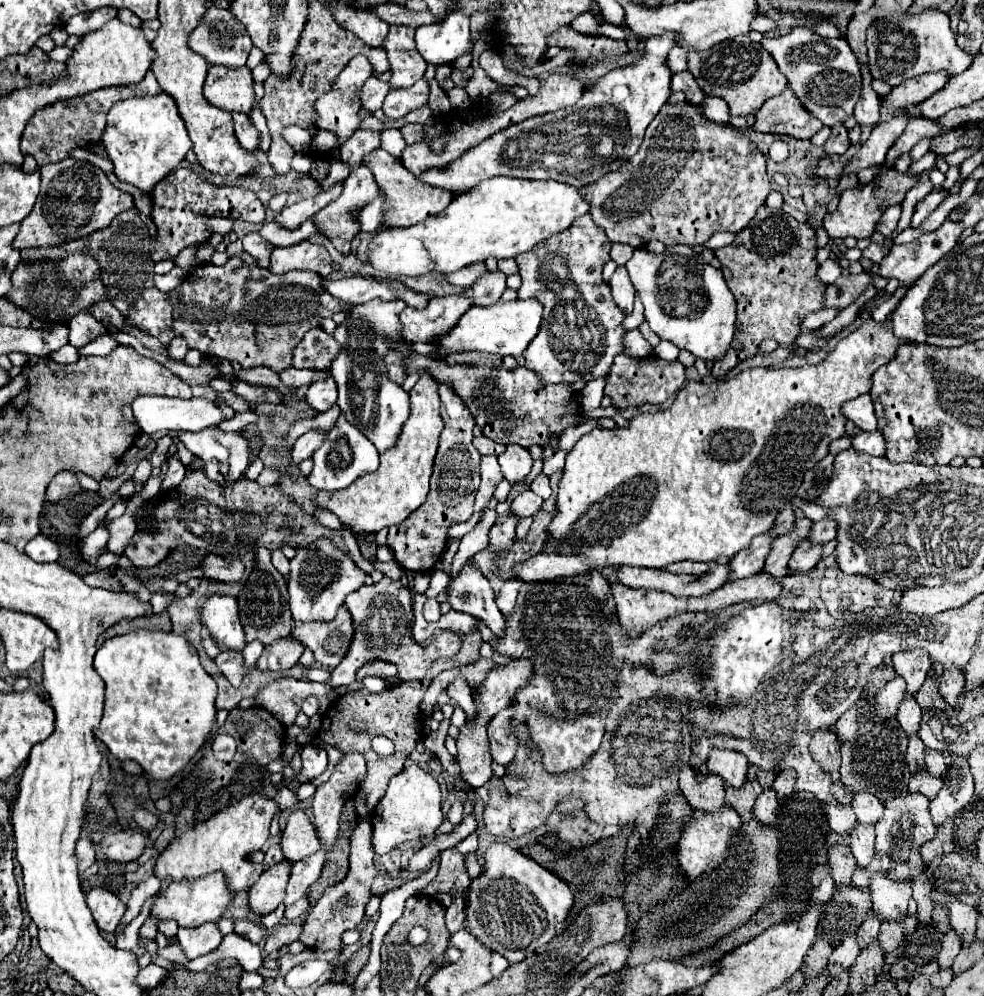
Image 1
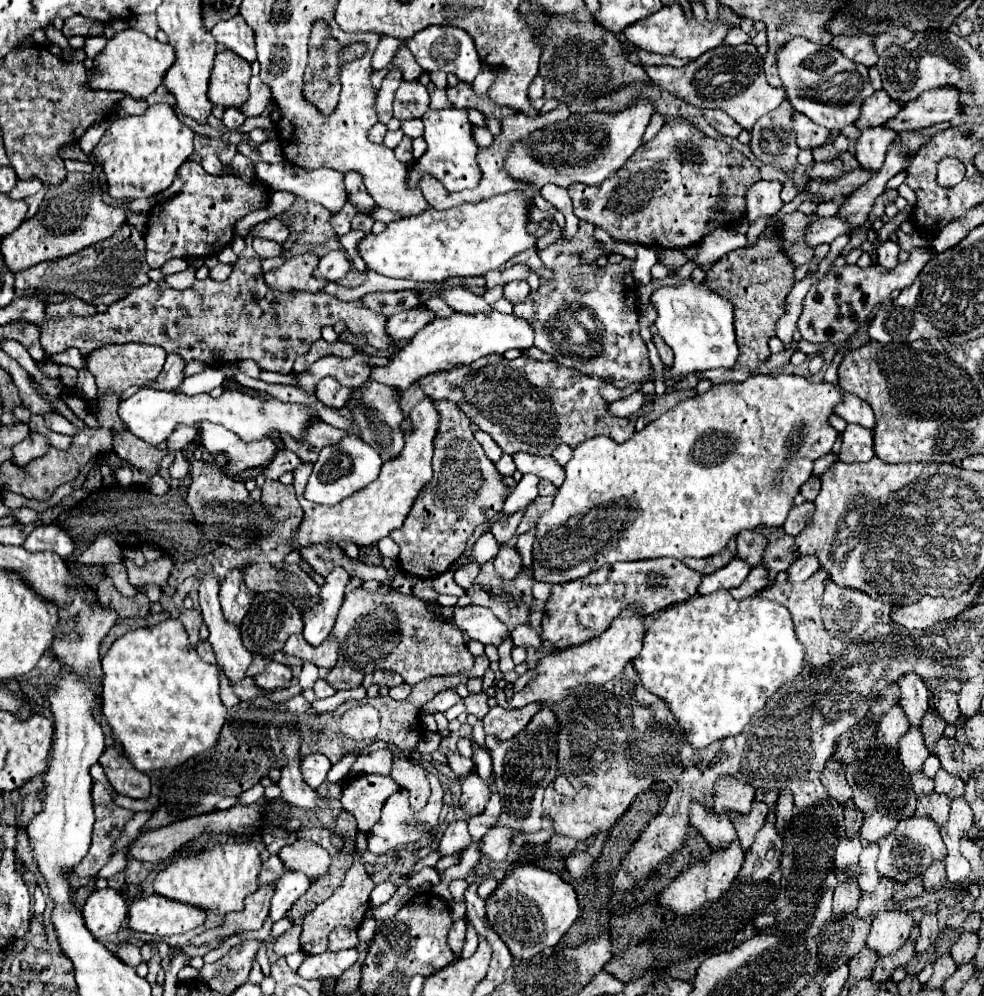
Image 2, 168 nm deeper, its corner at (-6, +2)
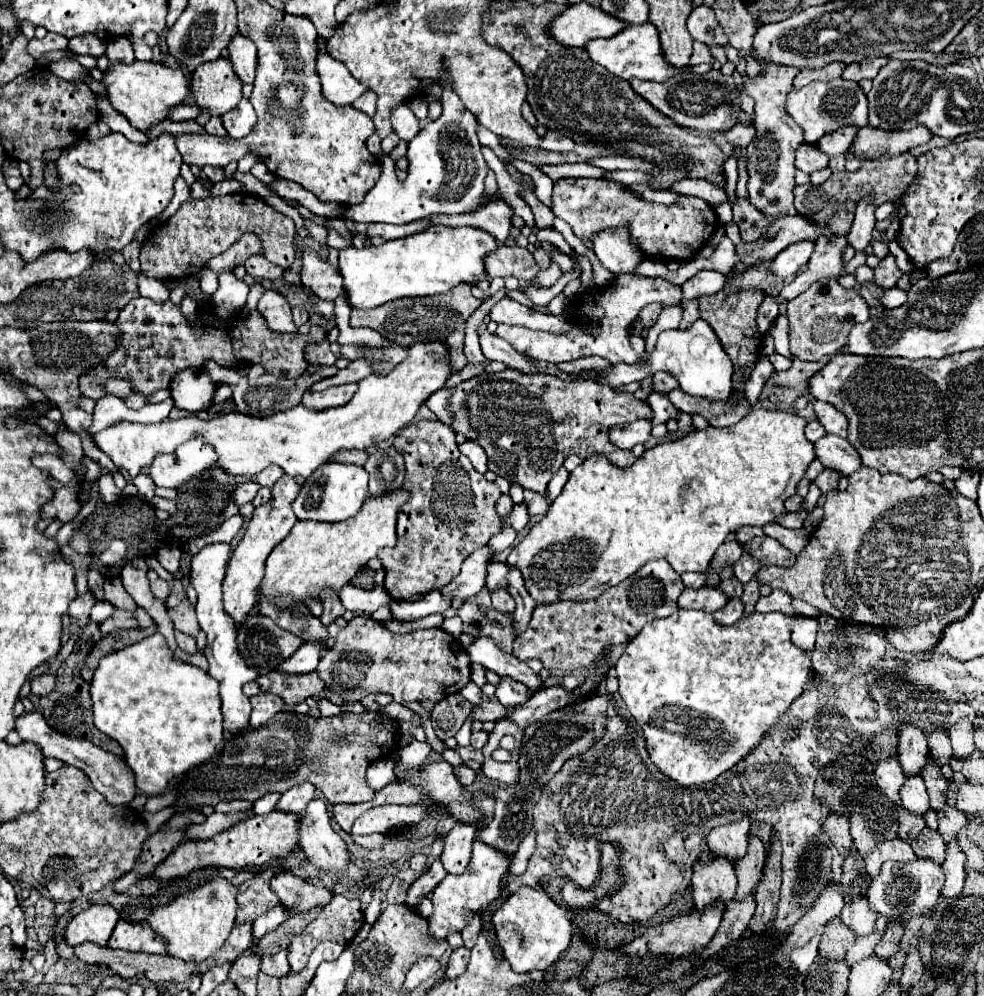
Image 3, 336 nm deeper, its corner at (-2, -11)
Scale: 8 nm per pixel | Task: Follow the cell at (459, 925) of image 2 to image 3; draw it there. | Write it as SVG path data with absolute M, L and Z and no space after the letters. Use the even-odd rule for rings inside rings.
M460 947L460 949L452 951L452 957L450 957L450 963L448 963L448 969L446 969L446 977L448 979L460 977L466 971L468 959L470 959L470 951L466 947Z

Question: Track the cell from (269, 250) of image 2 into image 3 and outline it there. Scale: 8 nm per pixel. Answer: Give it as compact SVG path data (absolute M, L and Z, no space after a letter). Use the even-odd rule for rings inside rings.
M252 255L252 257L244 263L244 267L246 267L246 273L248 273L248 275L252 275L254 279L260 279L260 281L262 281L262 279L276 281L276 279L280 279L282 273L284 273L282 267L272 265L264 255Z

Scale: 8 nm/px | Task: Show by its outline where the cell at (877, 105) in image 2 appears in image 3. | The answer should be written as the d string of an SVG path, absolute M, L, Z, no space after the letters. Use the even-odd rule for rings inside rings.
M852 127L838 129L838 131L832 131L824 137L820 137L814 145L828 157L836 157L836 155L844 155L848 151L848 145L852 145L852 137L856 137L856 129L852 129Z

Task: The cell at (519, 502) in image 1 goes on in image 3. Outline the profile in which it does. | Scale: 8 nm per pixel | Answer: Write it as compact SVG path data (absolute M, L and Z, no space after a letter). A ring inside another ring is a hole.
M488 547L472 553L472 557L468 557L468 561L464 561L460 575L442 589L442 595L446 599L462 599L462 601L474 597L484 587L486 567L490 563L490 557L492 557L492 553Z

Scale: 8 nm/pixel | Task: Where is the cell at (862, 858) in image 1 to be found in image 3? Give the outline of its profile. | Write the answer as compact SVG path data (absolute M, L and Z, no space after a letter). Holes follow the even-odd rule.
M860 897L856 901L846 903L840 919L848 929L852 929L856 933L856 937L866 937L874 931L874 921L876 919L872 917L872 911L868 909L866 897Z

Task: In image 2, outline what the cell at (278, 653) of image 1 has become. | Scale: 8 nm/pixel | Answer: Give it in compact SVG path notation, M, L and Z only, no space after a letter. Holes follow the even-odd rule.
M270 660L266 664L266 670L258 676L254 676L256 684L262 686L264 690L272 690L272 688L278 688L278 686L286 686L288 680L292 678L292 670L288 664L282 664L282 662L276 662L276 660Z

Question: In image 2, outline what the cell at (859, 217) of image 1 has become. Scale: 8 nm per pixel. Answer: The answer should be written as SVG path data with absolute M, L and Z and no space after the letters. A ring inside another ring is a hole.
M834 216L834 218L816 218L812 222L812 226L808 226L808 232L806 232L806 242L808 246L818 246L822 242L830 244L836 236L840 234L852 234L852 232L858 232L862 230L862 226L852 226L848 224L846 220Z

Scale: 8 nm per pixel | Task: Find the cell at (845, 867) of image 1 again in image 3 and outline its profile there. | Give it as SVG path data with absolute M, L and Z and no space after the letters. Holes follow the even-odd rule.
M832 919L826 925L826 931L822 933L818 953L824 959L840 961L840 959L844 959L844 955L852 943L854 943L854 933L848 927L844 927L844 923L840 919Z

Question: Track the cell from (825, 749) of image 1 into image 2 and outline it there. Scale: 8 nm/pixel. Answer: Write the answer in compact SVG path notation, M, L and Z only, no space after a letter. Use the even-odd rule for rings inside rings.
M830 758L824 764L824 770L820 772L820 780L824 784L824 788L828 790L830 798L838 800L840 804L846 804L848 798L852 798L852 788L848 786L846 778L844 778L844 764Z

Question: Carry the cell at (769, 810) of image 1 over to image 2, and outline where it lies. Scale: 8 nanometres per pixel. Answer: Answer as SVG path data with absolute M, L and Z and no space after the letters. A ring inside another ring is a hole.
M770 808L762 830L756 832L754 844L750 846L750 850L748 850L748 854L746 854L744 866L742 866L742 870L738 872L738 880L766 880L766 878L770 878L770 874L778 868L778 856L780 856L780 854L782 854L782 838L780 838L780 834L778 834L778 830L776 830L776 810Z

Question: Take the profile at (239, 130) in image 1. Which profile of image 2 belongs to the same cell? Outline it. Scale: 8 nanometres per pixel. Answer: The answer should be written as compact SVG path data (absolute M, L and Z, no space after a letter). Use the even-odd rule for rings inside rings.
M226 108L222 122L224 122L224 126L226 126L228 130L238 130L238 128L244 126L246 116L244 116L238 108Z

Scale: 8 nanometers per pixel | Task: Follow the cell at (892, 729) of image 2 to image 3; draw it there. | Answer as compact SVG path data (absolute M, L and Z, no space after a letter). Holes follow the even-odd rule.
M898 757L882 759L876 765L876 783L880 785L880 791L896 805L900 807L900 789L904 785L904 773L900 773Z

